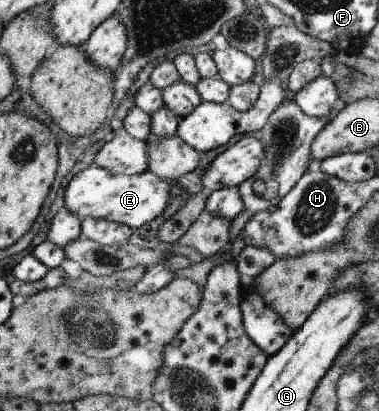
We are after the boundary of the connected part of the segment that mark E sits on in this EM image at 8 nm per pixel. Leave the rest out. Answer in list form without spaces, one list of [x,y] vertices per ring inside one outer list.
[[[91,164],[72,176],[72,180],[66,184],[62,202],[65,210],[80,219],[105,219],[134,230],[162,214],[170,197],[170,183],[155,176],[151,171],[120,175]]]

